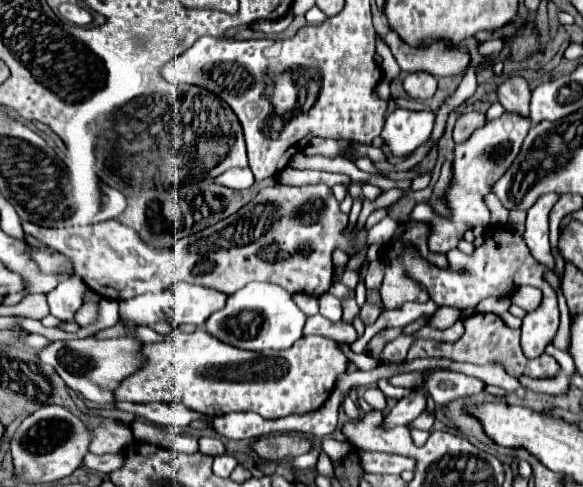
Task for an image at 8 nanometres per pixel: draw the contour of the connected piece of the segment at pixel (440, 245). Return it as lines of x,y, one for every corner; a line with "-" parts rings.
503,112
501,118
487,122
483,128
475,130
471,138
463,144
455,146
453,152
453,184
449,188
449,206
453,210
451,220
437,216
429,204
419,203
413,212
411,220
417,222
429,222
431,224
431,236
429,236
429,248
433,252
447,252
457,246
459,236
469,226
487,226
489,224
489,210
483,202
483,196
489,192
491,184
499,180
505,170
511,166
515,156
519,154
519,148
531,128
531,120
523,118
521,114
507,114

